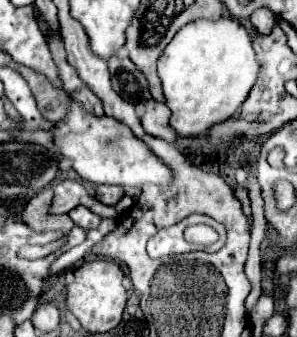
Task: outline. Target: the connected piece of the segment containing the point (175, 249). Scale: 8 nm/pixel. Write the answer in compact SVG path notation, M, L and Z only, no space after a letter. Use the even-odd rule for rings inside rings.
M190 215L186 217L184 221L168 227L168 229L162 229L158 231L150 241L148 241L148 255L152 259L158 259L158 257L168 257L168 255L182 255L186 253L186 241L182 237L184 229L188 225L196 225L196 223L206 223L206 225L212 225L218 233L220 233L220 241L212 245L212 251L218 251L224 243L226 243L226 229L222 223L214 221L212 217L206 217L206 215Z

